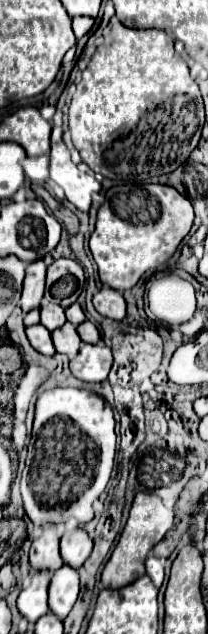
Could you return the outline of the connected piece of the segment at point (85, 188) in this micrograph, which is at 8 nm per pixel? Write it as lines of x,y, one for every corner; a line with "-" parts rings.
61,113
53,117
53,131
51,131
51,163
49,173
51,179
63,189
65,197
81,211
89,211
91,195
101,189
99,181
91,173
81,173
79,167
73,163
69,149
65,147
61,129

